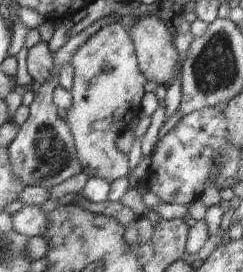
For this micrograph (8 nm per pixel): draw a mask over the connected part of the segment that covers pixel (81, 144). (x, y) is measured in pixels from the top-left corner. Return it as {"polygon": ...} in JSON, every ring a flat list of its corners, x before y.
{"polygon":[[120,21,103,26,92,35,71,58,70,65,75,72,74,85,69,91,72,104,64,121,75,144,78,165,89,178,100,177,108,184,112,184,119,178,128,177,129,157,117,149,115,141,119,135,128,130,128,125,133,119,140,117,141,102,146,94,145,86,148,79,140,70,130,37]]}

